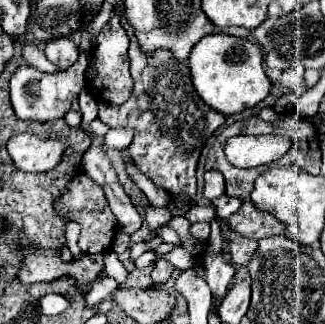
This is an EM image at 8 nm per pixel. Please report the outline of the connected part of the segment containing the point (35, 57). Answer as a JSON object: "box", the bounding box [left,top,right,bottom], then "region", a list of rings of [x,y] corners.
{"box":[22,43,61,73],"region":[[[23,43],[22,55],[31,66],[35,66],[43,72],[58,73],[61,71],[56,65],[47,60],[43,51],[35,45]]]}

